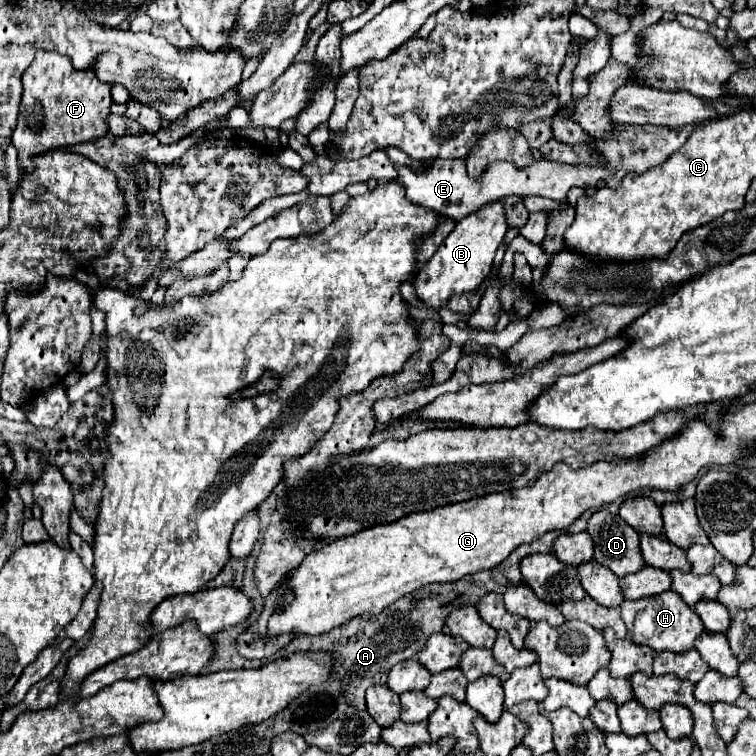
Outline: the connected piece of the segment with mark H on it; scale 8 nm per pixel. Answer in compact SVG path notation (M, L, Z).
M674 590L656 594L656 596L646 596L636 602L624 602L620 608L622 608L622 620L628 626L630 638L638 644L650 646L656 652L662 652L662 650L688 652L690 648L694 648L694 640L704 630L698 614Z

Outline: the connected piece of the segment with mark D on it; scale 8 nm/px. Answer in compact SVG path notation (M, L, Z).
M596 510L588 520L586 532L594 540L594 560L610 568L618 578L644 568L638 542L640 534L618 514Z

